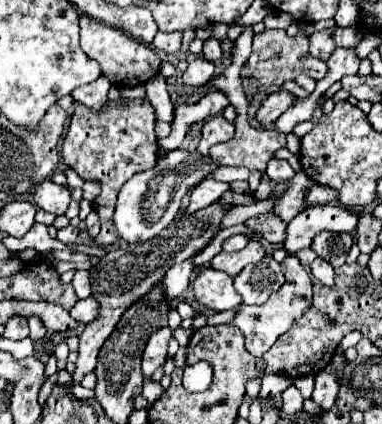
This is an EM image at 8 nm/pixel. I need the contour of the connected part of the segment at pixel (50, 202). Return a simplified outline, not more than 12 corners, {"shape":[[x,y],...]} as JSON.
{"shape":[[44,180],[32,198],[44,212],[64,214],[72,200],[66,186]]}

